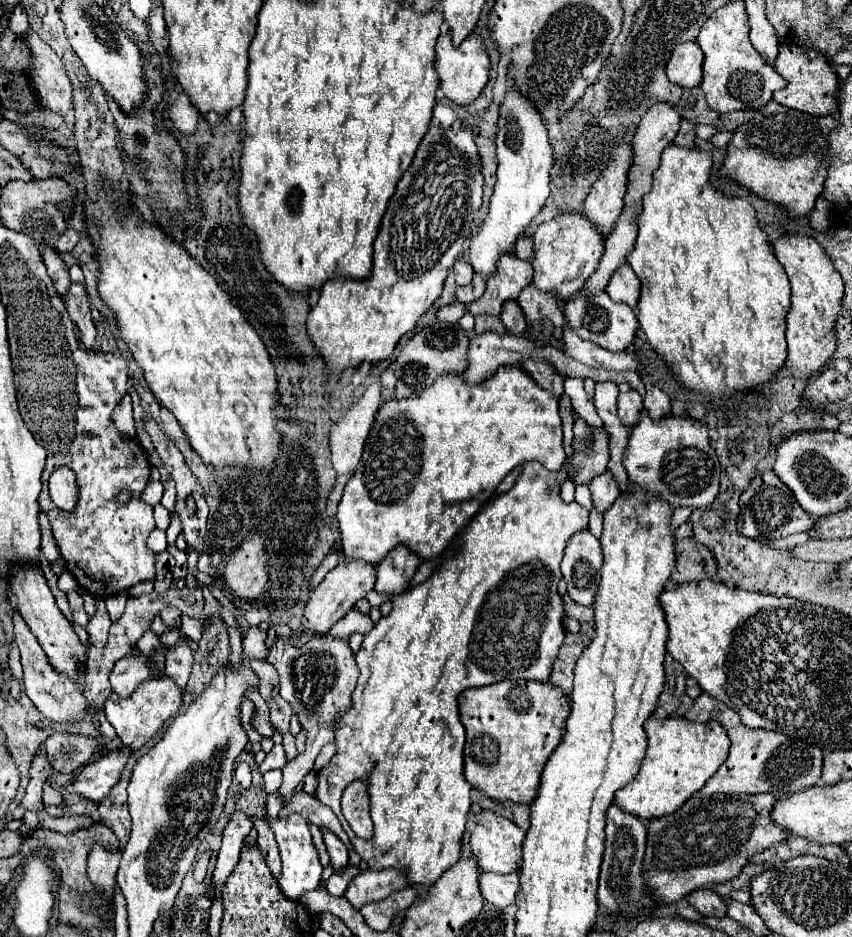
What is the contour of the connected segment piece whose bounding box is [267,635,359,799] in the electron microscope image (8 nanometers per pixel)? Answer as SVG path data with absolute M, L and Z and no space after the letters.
M277 635L267 661L277 669L281 679L281 697L293 707L301 729L307 733L305 753L297 755L282 769L281 793L291 799L293 791L304 776L313 769L315 760L323 746L335 739L335 725L339 715L353 705L351 695L355 691L355 681L359 677L359 669L355 665L355 655L349 649L347 639L323 639L313 637L307 645L295 649L287 639Z

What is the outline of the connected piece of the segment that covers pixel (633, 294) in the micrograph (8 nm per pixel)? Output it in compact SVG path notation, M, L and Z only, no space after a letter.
M625 263L625 267L619 267L613 273L613 279L609 279L605 291L613 301L635 307L635 303L639 299L639 279L637 279L635 271Z

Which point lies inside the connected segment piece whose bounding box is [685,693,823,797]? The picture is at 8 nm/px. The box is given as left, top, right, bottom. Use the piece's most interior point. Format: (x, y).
(760, 761)

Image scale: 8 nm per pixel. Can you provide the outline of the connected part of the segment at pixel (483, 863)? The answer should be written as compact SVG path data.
M481 811L477 813L477 825L469 835L469 847L471 853L477 855L481 871L491 871L491 873L517 873L521 869L521 845L525 839L525 831L519 829L513 821L495 815L491 811Z

